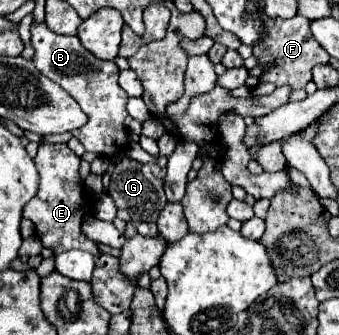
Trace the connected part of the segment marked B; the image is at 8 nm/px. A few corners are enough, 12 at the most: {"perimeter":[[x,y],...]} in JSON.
{"perimeter":[[32,25],[36,69],[88,115],[72,135],[98,157],[128,149],[118,65]]}

